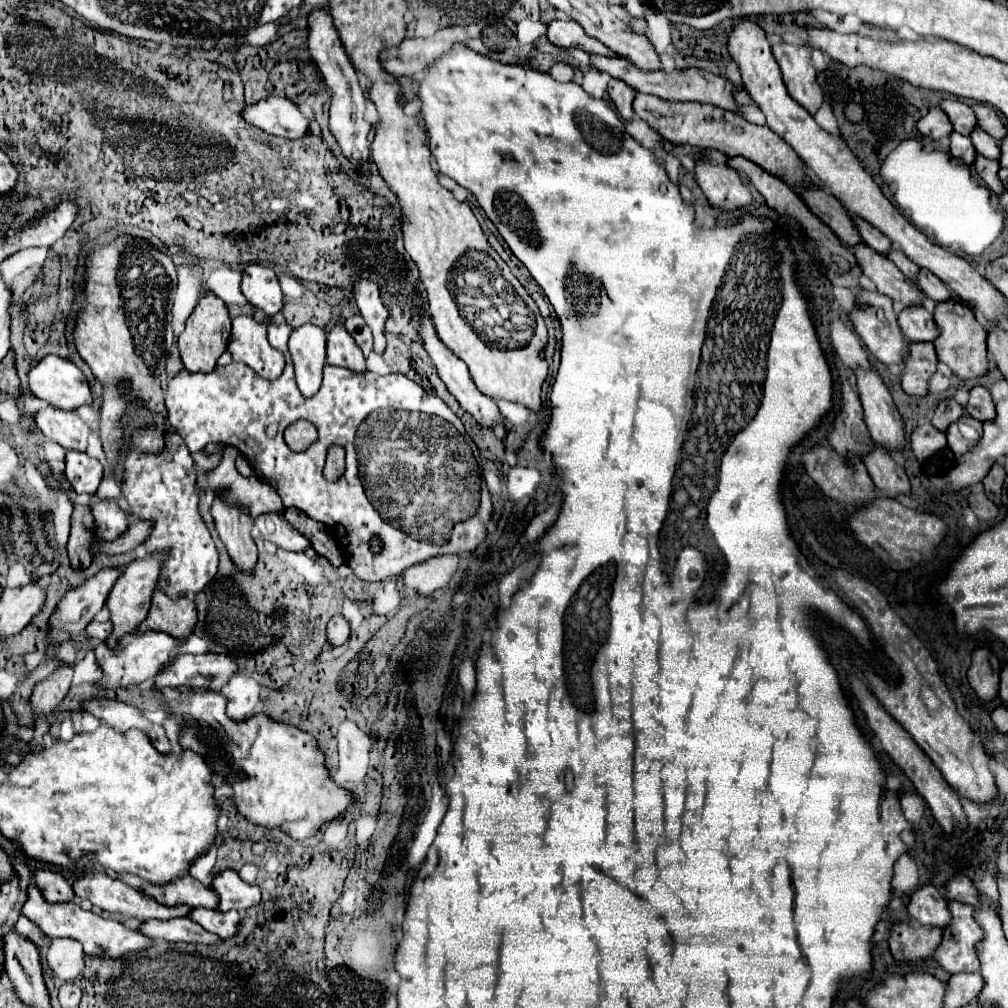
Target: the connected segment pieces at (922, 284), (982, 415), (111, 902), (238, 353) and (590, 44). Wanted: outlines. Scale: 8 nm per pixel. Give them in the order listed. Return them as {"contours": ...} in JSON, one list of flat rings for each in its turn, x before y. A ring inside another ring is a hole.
{"contours":[[[920,269,916,285,932,301,944,301,950,297,950,291,944,287,944,283,934,273,928,273,928,269]],[[980,385,970,389,970,399,964,405,964,409,970,417,974,417,978,421,990,421,990,417,996,415,994,403,992,403,992,397,990,397,988,389,980,387]],[[92,869,92,875,84,875,78,881,74,881,72,889,74,889,76,897,90,901,92,907,96,907,96,909,108,911,108,913,120,913,126,919,136,919,140,923,150,921,150,919,162,919,162,921,166,921,166,919,174,919,174,917,186,917,192,911,190,905,172,905,172,907,162,905,156,899,144,895,140,889,134,889,134,887,126,885,122,879,114,879,114,877,106,875,106,873,98,873,94,869]],[[234,317,228,351,234,361,250,365,260,377,276,379,284,369,284,355,268,343,268,327,254,317]],[[554,19,548,23,548,33,546,33,548,41,558,45,558,47,578,47,586,53,598,53,598,55,614,55,606,45,602,45,600,41,588,37,580,25,576,25,574,21,560,21]]]}

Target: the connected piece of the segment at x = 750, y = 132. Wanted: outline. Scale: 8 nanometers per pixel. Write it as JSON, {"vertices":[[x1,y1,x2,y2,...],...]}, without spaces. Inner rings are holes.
{"vertices":[[638,93,634,97,634,113,644,119,662,139,676,143,676,145,692,145,698,149,718,149,726,153,728,157,746,157,748,161,760,165,768,173,776,173,782,177,790,187,796,185,810,185,810,179,804,171,804,165,800,163,798,155,794,149,780,141,774,131,768,127,758,127,748,123,744,117,740,117,734,111,720,109,716,105,704,105,704,103,674,103,674,101,664,101,654,95]]}

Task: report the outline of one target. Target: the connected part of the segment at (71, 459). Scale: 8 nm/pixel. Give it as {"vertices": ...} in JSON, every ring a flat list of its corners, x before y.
{"vertices":[[68,451,66,453,66,479,74,487,76,493,94,495,104,469,98,459,88,457,84,451]]}

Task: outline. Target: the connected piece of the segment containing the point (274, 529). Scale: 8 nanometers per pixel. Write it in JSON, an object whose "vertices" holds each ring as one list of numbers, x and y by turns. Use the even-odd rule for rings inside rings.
{"vertices":[[272,513,268,517,258,517,256,525,262,533,262,537,270,543,274,543,276,547,284,549,284,551,306,551,310,549,310,541,296,531,290,531,284,523,282,517,272,517]]}

